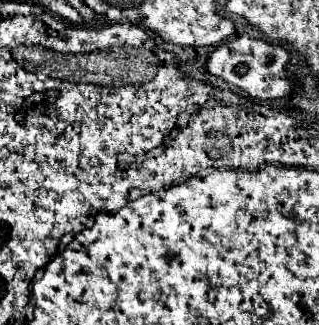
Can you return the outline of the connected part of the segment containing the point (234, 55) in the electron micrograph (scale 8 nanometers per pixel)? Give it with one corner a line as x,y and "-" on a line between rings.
240,35
232,41
232,47
228,43
218,45
210,53
210,57
206,61
206,69
208,69
208,73
222,77
226,83
240,87
242,91
246,91
248,95
252,95
256,99
278,99
278,97
290,95
294,85
300,83
300,81
292,83
286,77
288,61
290,61
290,55
284,47
270,45
264,39
252,39
248,35

